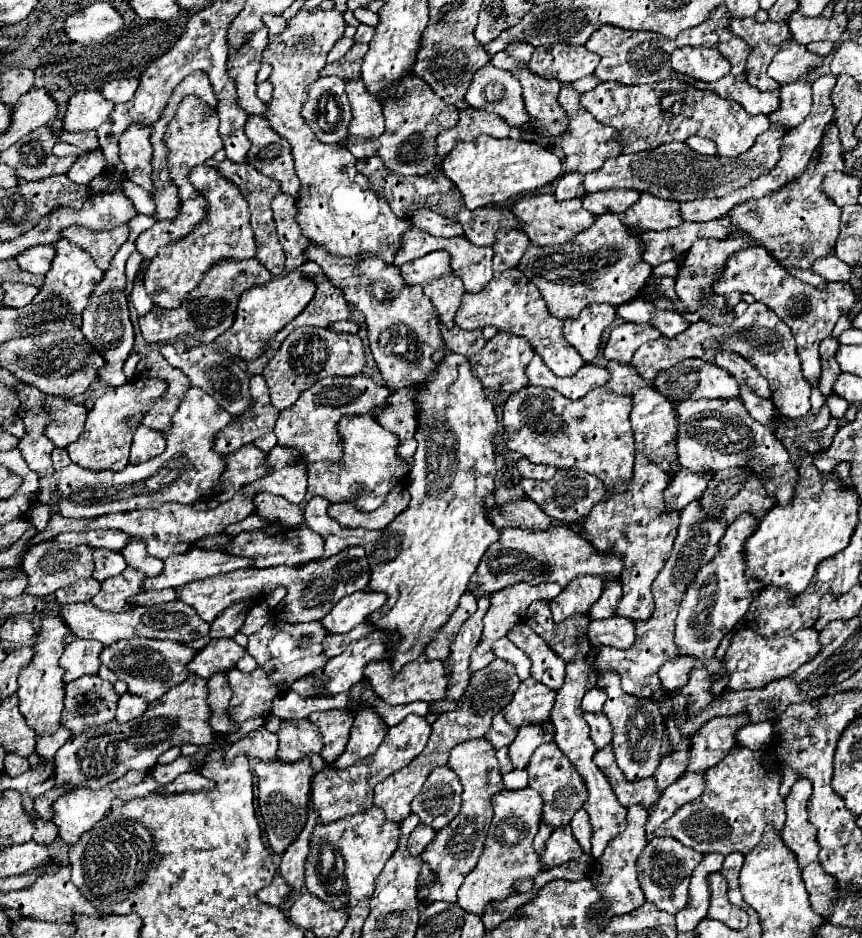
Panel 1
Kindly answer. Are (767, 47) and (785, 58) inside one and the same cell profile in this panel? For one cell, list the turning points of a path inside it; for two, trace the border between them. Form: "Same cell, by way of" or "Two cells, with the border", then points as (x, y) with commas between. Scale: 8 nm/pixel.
Two cells, with the border (783, 86), (779, 82), (774, 81), (767, 74), (767, 70), (775, 54), (781, 49), (782, 43), (790, 42), (793, 39)

